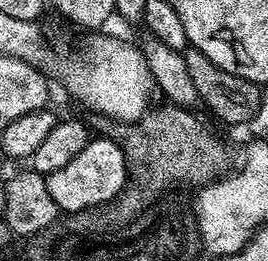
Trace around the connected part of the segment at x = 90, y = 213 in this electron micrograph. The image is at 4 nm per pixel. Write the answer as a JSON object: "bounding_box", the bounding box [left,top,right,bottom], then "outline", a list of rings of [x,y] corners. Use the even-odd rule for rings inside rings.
{"bounding_box":[55,102,232,237],"outline":[[[168,102],[162,106],[152,106],[132,123],[98,113],[86,116],[85,122],[96,136],[112,139],[123,151],[129,182],[117,198],[107,202],[107,211],[90,207],[56,219],[55,226],[59,228],[59,235],[75,235],[75,231],[83,231],[83,235],[99,235],[99,231],[108,231],[113,237],[119,237],[126,227],[134,225],[135,215],[155,203],[153,193],[158,193],[160,189],[174,188],[176,191],[192,192],[228,177],[232,170],[231,151],[223,144],[222,137],[195,109]]]}

